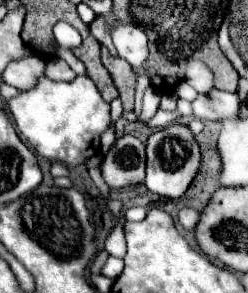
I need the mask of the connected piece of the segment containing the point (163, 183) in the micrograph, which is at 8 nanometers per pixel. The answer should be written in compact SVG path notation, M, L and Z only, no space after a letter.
M175 124L165 130L159 130L149 136L147 140L147 176L145 176L145 186L159 196L165 198L181 198L187 186L191 184L193 176L199 170L199 146L189 132L187 126Z

